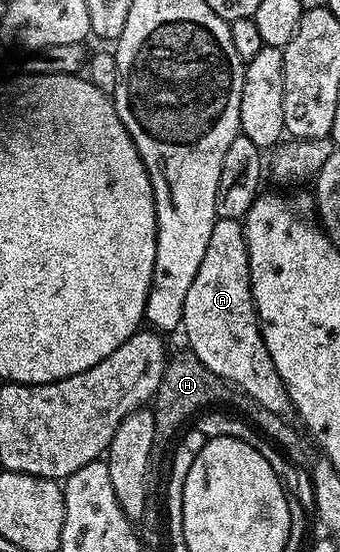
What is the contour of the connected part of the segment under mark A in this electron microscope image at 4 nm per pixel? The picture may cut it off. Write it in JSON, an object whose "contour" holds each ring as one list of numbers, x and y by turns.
{"contour":[[216,220,214,233,210,233,206,254,202,257,202,265,198,265,198,277,194,277,194,285,190,285,190,293,186,293,183,331,188,338,187,346,198,357,198,361,202,361,206,369,210,369,210,373,218,373,218,377,222,377,233,387,239,387,250,397,254,397,258,405,266,405,270,413,278,413,285,417,293,414,288,391,284,388,282,377,278,377,278,369,274,369,274,361,266,349,260,332,260,318,256,316,256,302,252,296,248,246,241,220]]}

